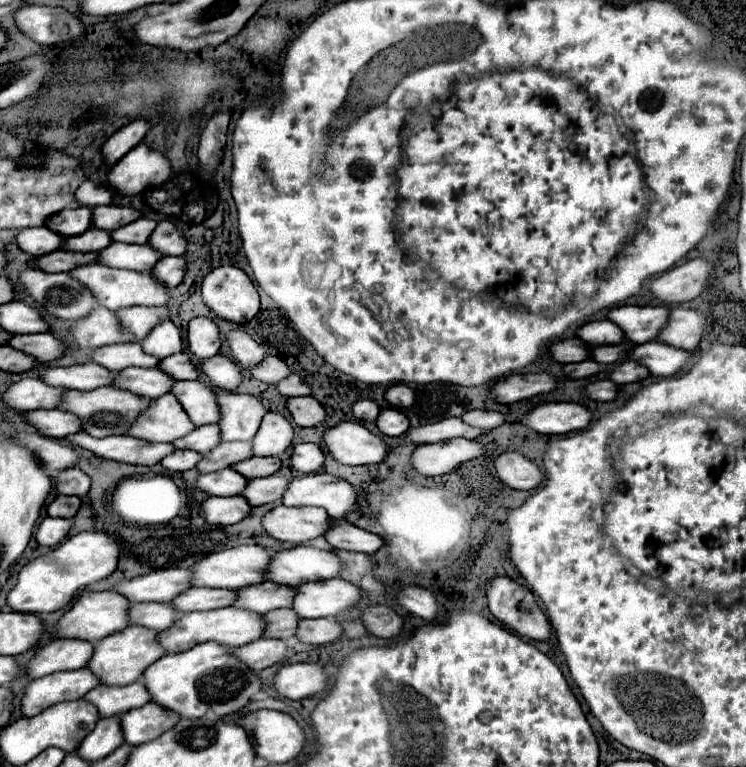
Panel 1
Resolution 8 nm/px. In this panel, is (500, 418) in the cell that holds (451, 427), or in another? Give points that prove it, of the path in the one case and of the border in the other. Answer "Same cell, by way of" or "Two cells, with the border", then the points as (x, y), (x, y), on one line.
Two cells, with the border (461, 417), (464, 420), (464, 423), (470, 424), (470, 427), (483, 428), (483, 430), (486, 431)

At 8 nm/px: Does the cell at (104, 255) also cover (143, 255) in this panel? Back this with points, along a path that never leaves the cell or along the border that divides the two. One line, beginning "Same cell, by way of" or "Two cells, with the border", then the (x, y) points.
Same cell, by way of (124, 259)

